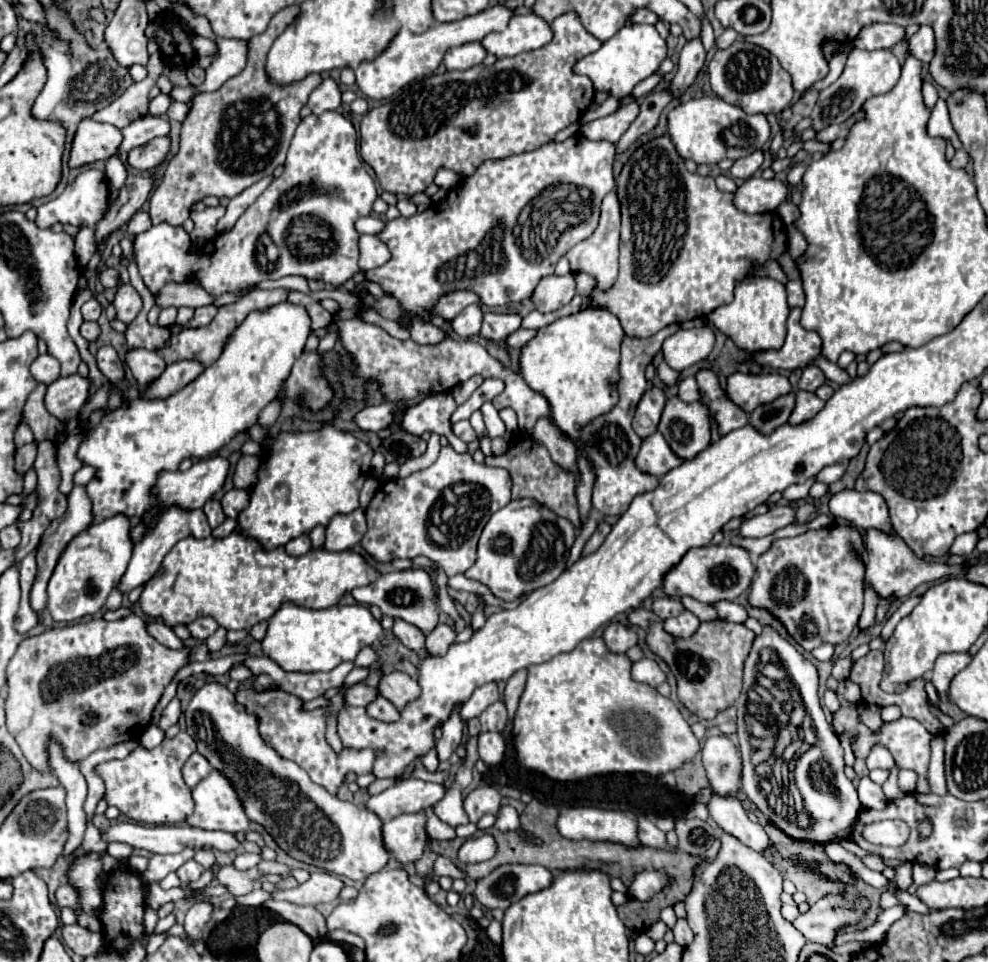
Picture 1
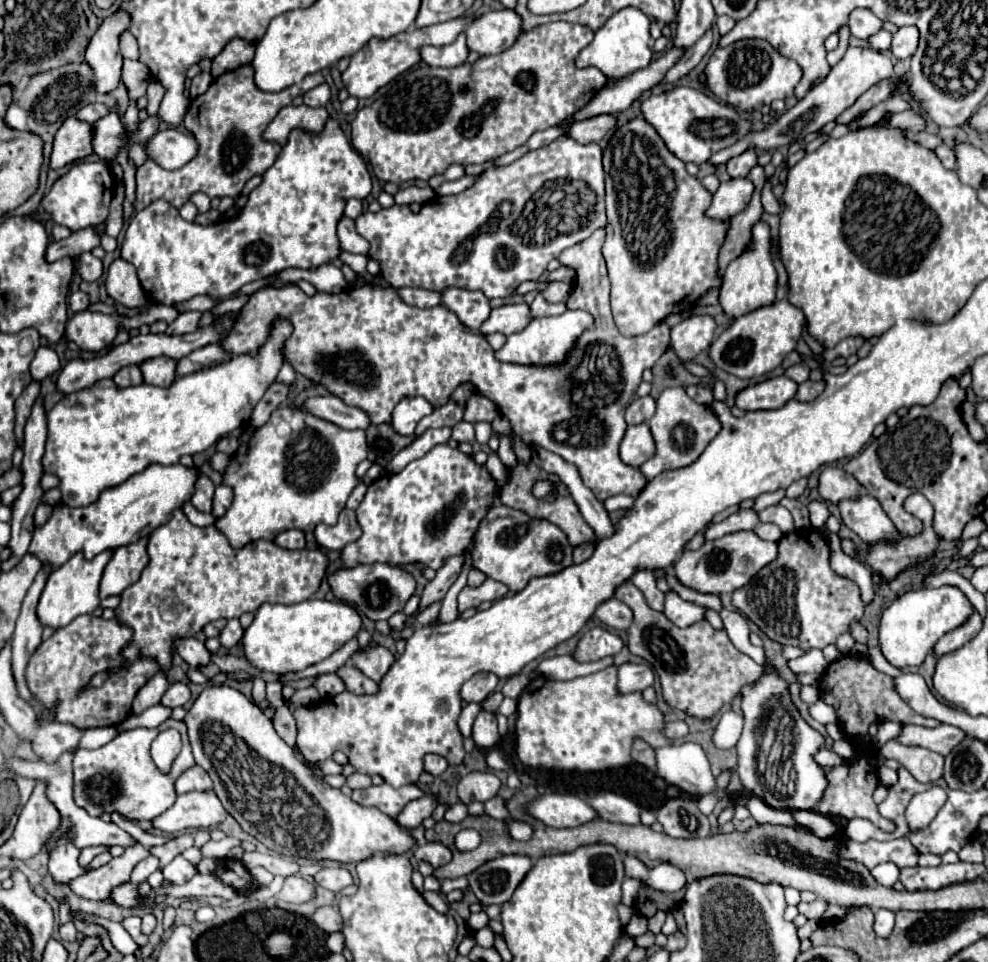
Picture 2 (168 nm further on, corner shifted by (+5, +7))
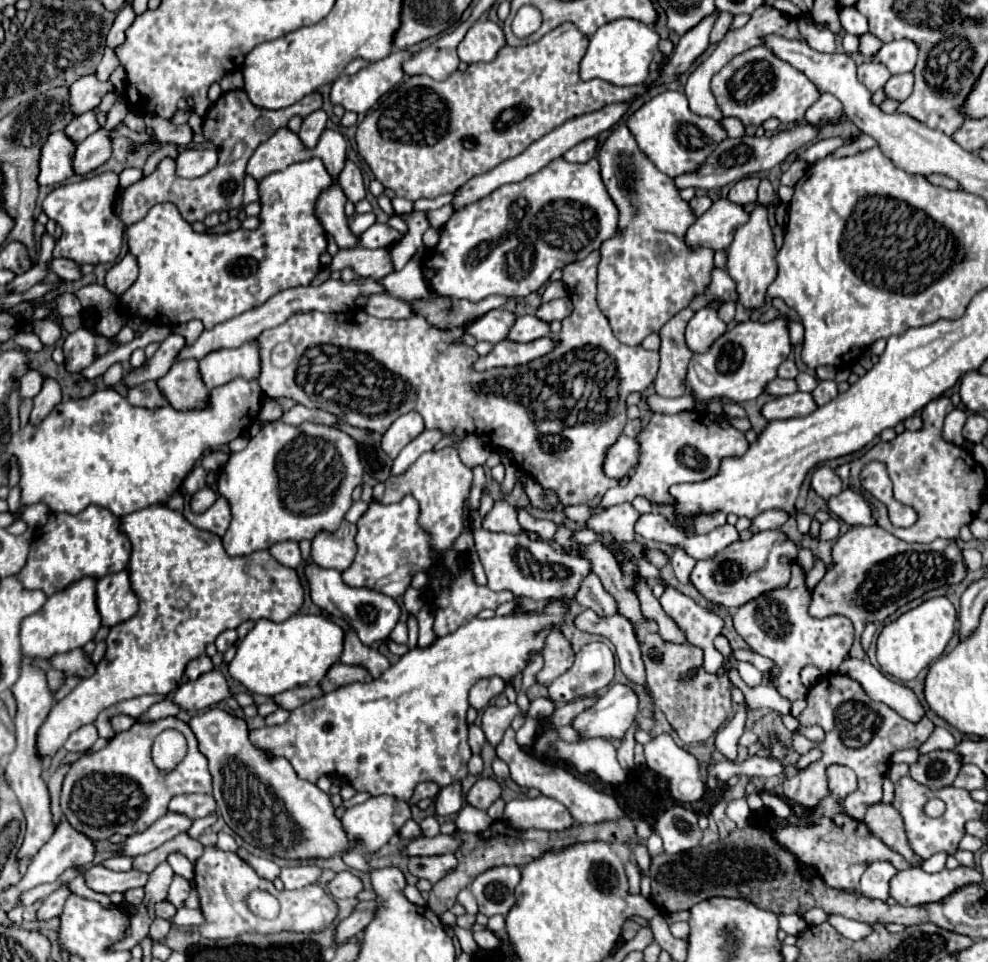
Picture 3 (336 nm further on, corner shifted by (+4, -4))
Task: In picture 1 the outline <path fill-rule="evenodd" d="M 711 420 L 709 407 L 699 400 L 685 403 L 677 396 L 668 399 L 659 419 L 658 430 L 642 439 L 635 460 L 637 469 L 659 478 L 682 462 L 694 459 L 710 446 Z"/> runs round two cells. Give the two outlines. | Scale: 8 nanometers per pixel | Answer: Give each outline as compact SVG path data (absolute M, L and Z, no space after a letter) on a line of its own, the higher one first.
M675 396L665 403L658 431L676 457L690 461L710 446L711 420L705 403L699 400L685 403Z
M657 430L642 439L635 465L642 473L659 478L666 475L671 469L679 467L682 462L683 459L674 455L668 443L663 439L662 433Z

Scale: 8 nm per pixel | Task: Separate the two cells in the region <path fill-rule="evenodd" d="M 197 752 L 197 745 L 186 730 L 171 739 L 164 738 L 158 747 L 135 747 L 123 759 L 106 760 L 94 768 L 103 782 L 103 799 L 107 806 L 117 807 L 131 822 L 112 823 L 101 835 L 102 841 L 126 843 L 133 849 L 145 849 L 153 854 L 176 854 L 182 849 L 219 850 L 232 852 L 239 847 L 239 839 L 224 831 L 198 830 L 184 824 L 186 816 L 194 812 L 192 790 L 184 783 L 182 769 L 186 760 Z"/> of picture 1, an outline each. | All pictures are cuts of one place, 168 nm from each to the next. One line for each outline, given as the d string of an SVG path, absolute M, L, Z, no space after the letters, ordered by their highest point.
M181 730L171 739L164 738L158 747L135 747L123 759L106 760L94 768L103 782L103 799L107 806L117 807L121 815L140 824L183 824L186 816L194 812L192 790L184 783L182 769L186 760L197 752L197 745L186 730Z
M120 822L112 823L101 835L102 841L106 844L110 842L126 843L126 846L133 849L145 849L153 854L176 854L182 849L192 848L195 850L219 850L232 852L239 847L239 839L234 834L224 831L198 830L195 827L186 826L184 823L165 824L151 826L149 824L140 824L138 822Z

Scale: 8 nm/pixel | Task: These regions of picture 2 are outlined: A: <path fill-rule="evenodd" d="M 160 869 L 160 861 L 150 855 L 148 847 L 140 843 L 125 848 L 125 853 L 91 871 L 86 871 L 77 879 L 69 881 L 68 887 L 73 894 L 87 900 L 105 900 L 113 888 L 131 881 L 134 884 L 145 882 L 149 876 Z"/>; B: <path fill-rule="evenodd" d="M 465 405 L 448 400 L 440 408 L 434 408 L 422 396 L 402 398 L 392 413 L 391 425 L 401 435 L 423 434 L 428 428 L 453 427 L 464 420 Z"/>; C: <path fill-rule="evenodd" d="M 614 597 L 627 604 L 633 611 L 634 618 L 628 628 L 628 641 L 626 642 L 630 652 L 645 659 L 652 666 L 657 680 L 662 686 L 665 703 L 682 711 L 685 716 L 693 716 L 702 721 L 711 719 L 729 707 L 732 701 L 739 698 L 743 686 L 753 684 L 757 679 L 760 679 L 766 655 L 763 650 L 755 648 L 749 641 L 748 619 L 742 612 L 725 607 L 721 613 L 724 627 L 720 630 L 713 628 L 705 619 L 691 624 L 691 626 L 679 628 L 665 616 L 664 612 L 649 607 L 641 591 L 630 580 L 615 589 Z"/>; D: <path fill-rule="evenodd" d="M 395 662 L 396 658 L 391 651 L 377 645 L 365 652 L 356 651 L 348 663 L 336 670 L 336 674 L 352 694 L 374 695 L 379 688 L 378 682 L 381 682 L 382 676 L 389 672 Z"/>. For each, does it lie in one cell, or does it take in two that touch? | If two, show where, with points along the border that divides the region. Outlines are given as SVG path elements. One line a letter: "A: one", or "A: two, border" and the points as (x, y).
A: two, border (150, 855), (147, 855), (132, 869), (129, 877), (130, 880)
B: two, border (434, 408), (416, 424), (414, 434)
C: two, border (724, 626), (730, 641), (739, 650), (749, 655), (761, 665)
D: two, border (349, 661), (363, 673), (377, 683)

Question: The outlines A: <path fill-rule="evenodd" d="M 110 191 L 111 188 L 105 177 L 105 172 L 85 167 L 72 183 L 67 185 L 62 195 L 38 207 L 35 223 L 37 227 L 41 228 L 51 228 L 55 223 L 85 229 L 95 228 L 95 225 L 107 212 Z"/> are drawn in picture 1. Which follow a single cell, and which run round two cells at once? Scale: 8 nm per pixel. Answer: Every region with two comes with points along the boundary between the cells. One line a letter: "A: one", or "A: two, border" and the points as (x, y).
A: one

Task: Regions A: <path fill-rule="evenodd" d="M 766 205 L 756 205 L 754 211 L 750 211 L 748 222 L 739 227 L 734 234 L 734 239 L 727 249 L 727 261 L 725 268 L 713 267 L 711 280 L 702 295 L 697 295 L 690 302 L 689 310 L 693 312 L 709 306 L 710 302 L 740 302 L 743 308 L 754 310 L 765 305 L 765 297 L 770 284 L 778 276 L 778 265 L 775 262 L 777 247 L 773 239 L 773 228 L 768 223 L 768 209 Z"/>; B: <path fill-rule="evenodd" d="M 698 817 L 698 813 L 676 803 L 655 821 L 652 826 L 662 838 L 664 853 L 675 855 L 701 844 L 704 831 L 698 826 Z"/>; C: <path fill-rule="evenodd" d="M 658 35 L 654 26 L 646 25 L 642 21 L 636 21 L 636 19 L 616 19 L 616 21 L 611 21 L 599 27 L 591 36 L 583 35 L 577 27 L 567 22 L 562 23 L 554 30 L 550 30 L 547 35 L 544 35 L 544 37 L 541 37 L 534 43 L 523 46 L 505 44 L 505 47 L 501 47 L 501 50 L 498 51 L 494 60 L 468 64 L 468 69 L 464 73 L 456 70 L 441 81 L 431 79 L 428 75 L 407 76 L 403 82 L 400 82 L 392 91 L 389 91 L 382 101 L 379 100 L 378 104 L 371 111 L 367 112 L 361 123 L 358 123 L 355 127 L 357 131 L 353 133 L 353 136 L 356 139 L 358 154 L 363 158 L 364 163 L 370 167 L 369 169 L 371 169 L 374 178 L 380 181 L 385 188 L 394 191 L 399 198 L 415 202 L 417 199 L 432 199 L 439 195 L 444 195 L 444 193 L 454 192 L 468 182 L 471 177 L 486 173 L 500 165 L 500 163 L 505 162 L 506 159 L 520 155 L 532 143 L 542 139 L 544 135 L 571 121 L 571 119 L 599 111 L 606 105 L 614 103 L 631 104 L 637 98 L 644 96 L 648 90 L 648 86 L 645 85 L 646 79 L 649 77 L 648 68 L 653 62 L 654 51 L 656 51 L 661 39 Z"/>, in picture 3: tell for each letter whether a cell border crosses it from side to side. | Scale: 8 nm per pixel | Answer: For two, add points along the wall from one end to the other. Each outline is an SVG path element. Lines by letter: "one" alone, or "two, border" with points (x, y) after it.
A: two, border (725, 267), (729, 276), (736, 284), (739, 301)
B: one
C: two, border (589, 36), (578, 66), (578, 74), (583, 80), (603, 79), (618, 86), (644, 84)

